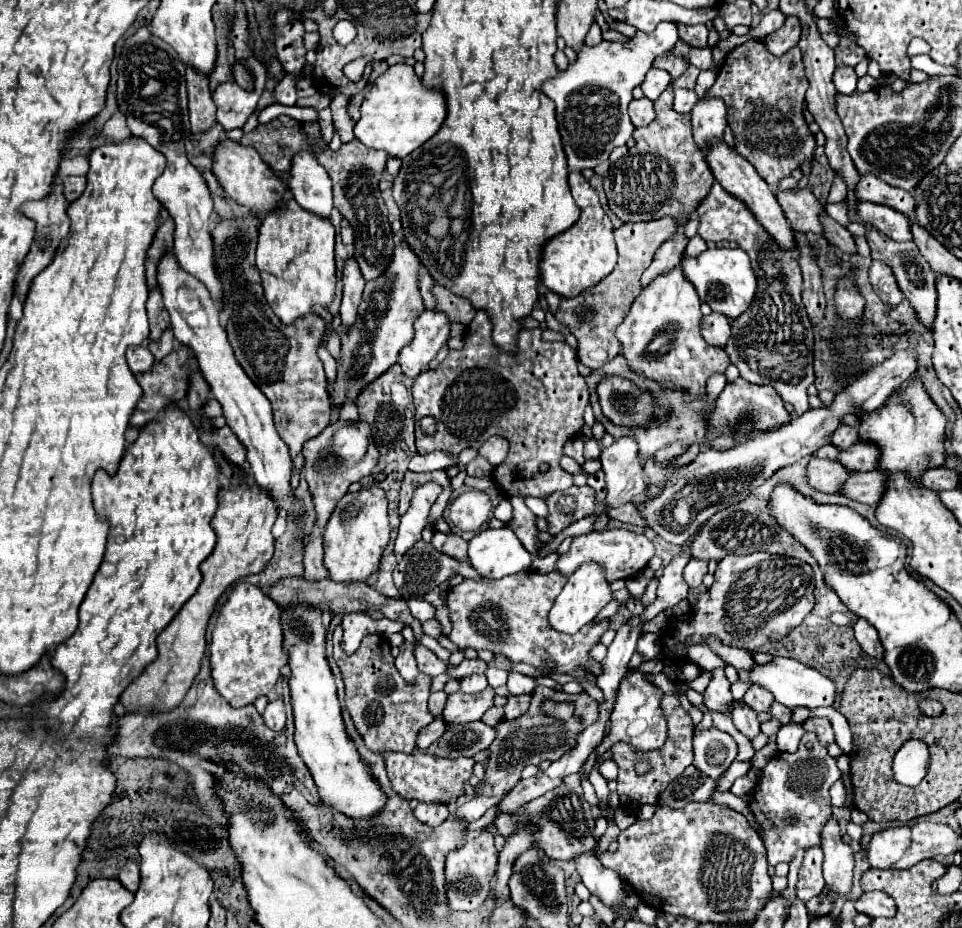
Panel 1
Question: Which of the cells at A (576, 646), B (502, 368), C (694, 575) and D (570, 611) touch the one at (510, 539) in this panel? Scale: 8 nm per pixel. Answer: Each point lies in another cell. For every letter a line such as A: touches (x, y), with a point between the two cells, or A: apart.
A: touches (507, 575)
B: touches (519, 540)
C: apart
D: apart

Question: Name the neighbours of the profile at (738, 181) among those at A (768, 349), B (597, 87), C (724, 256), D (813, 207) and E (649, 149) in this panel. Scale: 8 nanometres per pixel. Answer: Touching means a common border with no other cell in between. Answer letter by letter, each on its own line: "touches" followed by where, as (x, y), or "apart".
A: touches (753, 216)
B: apart
C: apart
D: touches (783, 212)
E: touches (708, 166)

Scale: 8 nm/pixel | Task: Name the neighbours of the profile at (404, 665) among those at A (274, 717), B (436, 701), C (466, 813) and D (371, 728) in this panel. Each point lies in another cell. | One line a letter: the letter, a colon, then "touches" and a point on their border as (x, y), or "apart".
A: apart
B: apart
C: apart
D: touches (402, 677)

